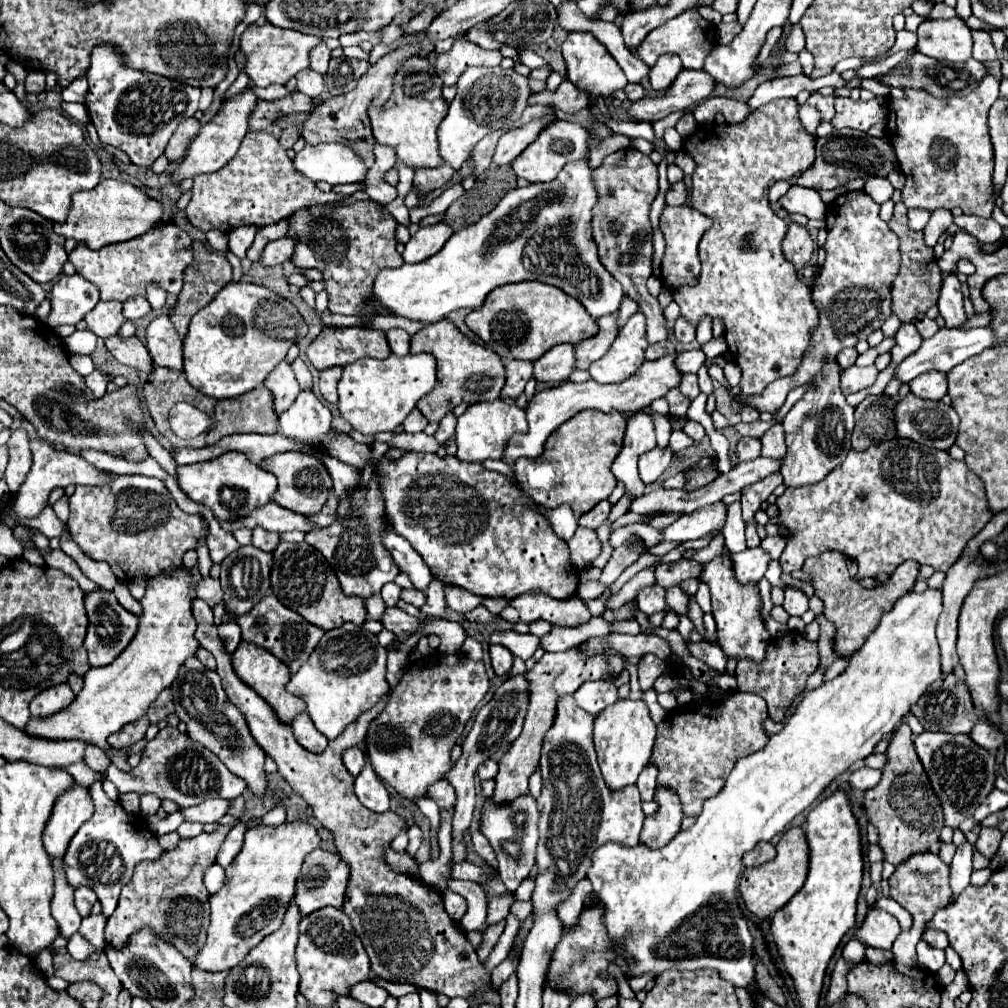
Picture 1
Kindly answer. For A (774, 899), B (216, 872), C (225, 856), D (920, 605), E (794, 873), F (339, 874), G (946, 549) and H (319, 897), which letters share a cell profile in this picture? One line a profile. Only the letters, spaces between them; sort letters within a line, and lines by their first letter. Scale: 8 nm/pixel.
A E
B
C
D
F H
G

